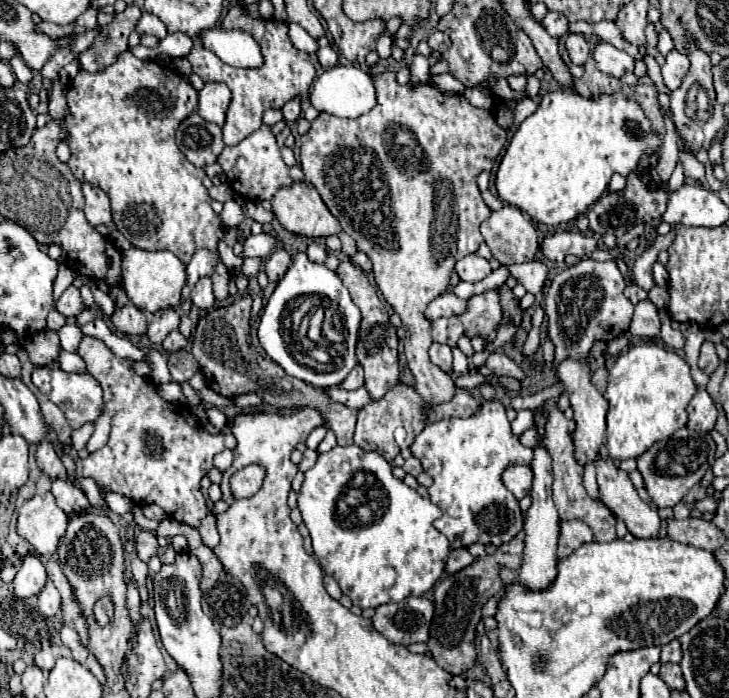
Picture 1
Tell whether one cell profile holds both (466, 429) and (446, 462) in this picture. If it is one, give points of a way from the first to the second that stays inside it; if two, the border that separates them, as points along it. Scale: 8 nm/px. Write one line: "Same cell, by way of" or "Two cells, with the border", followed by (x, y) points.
Same cell, by way of (446, 456)

